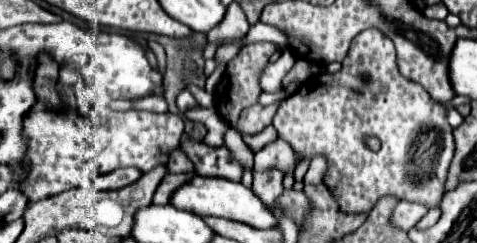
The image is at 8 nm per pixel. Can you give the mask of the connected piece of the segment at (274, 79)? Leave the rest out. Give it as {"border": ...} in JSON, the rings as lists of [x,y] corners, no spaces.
{"border":[[[284,51],[278,59],[274,59],[274,63],[268,63],[268,67],[262,73],[262,81],[260,81],[262,91],[266,91],[266,93],[280,91],[282,79],[294,67],[294,61],[296,61],[294,55],[290,51]]]}

